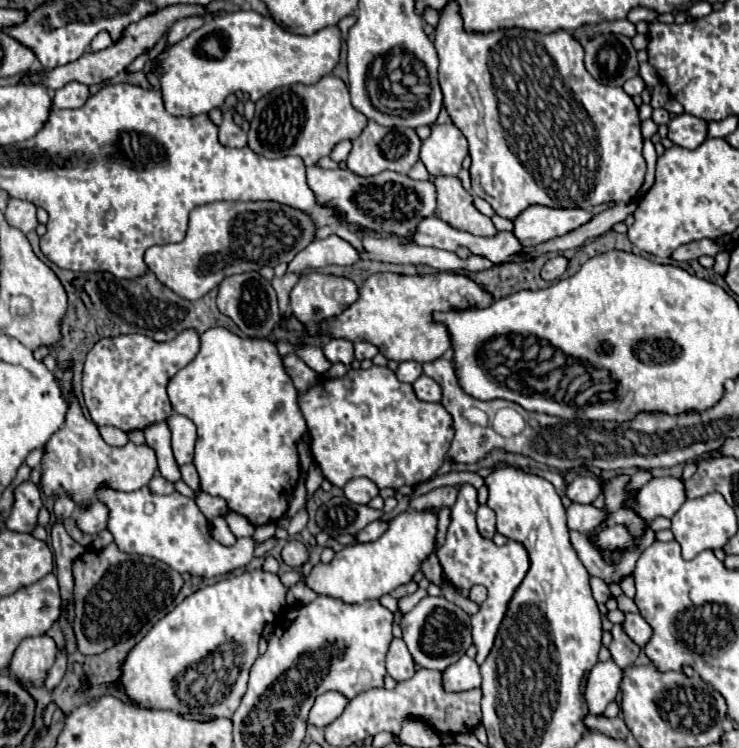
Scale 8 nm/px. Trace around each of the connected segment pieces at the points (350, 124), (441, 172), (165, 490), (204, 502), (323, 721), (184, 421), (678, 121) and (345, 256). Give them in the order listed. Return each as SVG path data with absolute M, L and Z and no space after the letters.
M328 74L316 84L292 84L288 88L276 88L276 92L268 92L264 100L258 100L248 130L248 146L264 158L300 156L306 166L316 166L318 160L328 156L338 142L360 136L366 122L368 118L352 108L346 84Z
M450 122L434 126L430 136L422 140L420 148L420 160L430 176L456 176L466 154L468 142L464 134Z
M156 474L150 482L148 482L148 488L152 494L172 494L174 492L174 484L164 480L160 474Z
M196 490L196 498L194 502L198 504L200 512L210 520L210 518L216 518L218 516L226 516L228 514L228 508L226 508L226 502L222 498L214 498L214 496L208 496L206 492L202 490Z
M324 692L316 696L314 706L310 708L310 714L308 714L308 724L320 726L320 728L328 726L342 714L346 704L348 700L340 692Z
M176 412L170 414L166 424L170 426L170 432L172 432L172 450L174 450L176 462L180 466L190 464L194 454L194 444L196 444L196 426L192 424L192 420Z
M680 114L674 116L668 124L668 138L672 144L682 148L698 148L706 140L706 122L692 116L692 114Z
M336 234L324 238L324 240L314 240L294 256L294 260L288 264L288 272L304 272L308 268L322 268L328 264L338 264L338 266L350 266L358 262L358 250L352 248L346 240L338 238Z

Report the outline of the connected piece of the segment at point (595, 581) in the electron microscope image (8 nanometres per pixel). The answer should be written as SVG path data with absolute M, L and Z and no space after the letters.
M592 576L592 578L590 578L590 588L592 588L594 600L596 600L598 604L604 604L604 602L610 598L608 584L606 584L602 578L596 578L596 576Z

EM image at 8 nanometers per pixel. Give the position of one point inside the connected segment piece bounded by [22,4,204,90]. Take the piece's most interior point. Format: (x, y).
(93, 67)

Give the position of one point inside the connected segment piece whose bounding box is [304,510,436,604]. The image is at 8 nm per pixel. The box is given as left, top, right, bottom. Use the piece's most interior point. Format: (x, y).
(357, 573)

